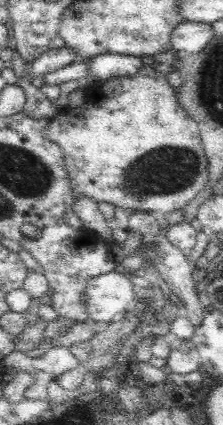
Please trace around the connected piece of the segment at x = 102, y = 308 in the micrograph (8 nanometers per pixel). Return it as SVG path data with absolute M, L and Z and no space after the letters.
M117 271L89 279L85 287L88 319L109 322L118 318L137 300L133 289L131 280Z

